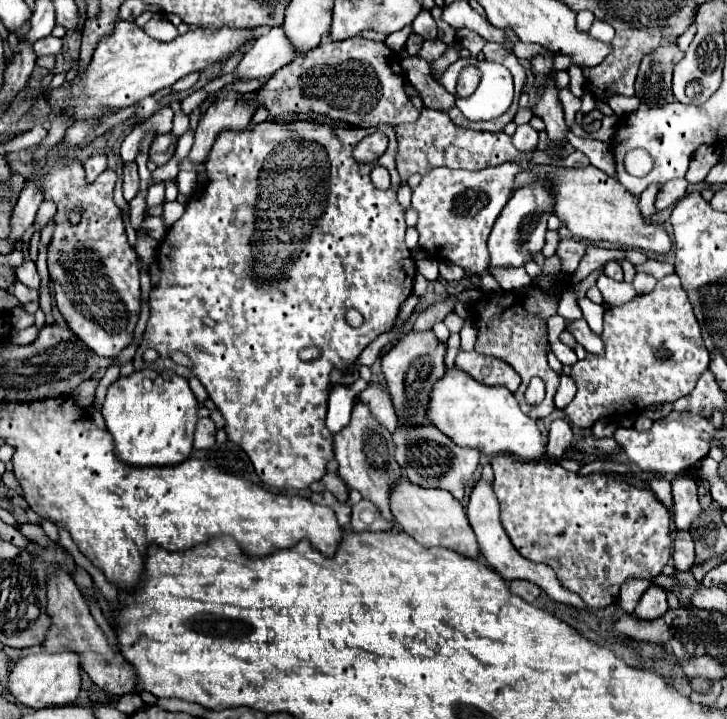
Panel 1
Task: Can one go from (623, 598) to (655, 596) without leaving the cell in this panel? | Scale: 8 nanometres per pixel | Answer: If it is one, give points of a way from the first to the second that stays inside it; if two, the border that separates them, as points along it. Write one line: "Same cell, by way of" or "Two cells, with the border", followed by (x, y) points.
Two cells, with the border (634, 614), (635, 608), (638, 606), (638, 603), (640, 602), (642, 595), (648, 590), (648, 587), (653, 584)

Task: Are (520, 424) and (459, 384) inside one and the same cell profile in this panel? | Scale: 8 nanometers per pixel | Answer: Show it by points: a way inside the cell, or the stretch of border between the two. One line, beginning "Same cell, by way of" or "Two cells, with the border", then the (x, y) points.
Same cell, by way of (488, 397)

